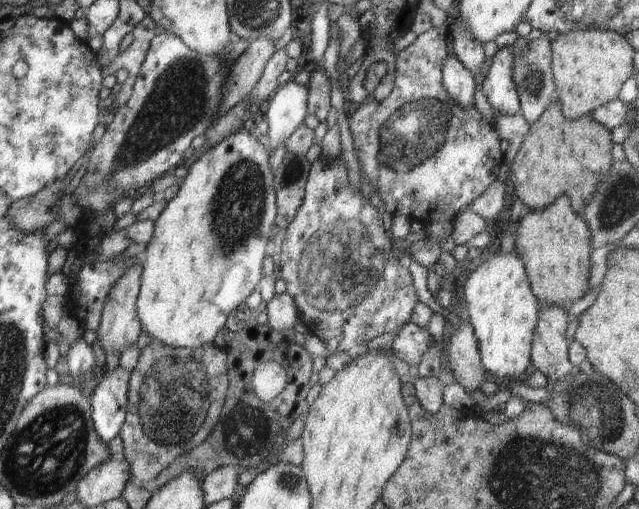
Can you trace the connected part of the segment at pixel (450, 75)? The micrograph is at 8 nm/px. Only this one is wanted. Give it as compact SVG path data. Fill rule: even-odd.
M453 54L448 55L442 65L442 83L462 109L475 107L474 91L477 85L474 75Z

